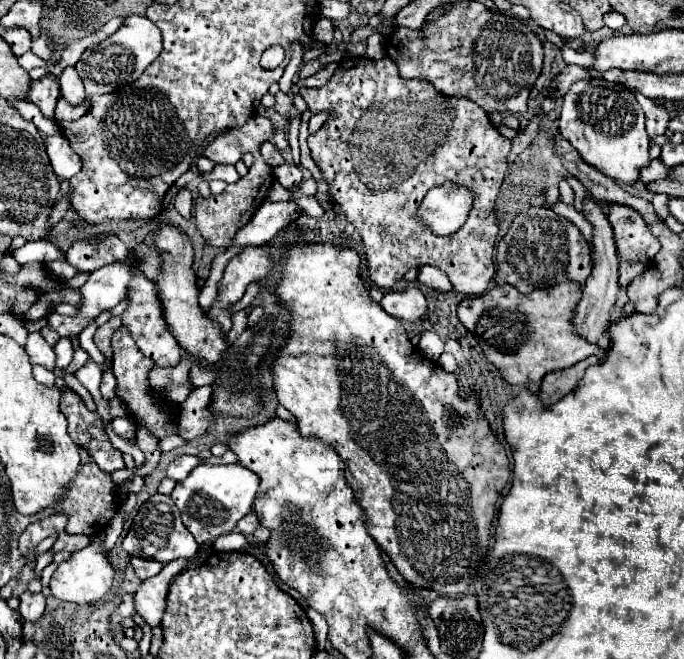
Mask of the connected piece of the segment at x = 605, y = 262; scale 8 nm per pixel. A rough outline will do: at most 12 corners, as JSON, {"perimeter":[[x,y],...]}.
{"perimeter":[[584,199],[594,229],[592,273],[572,325],[607,349],[618,293],[618,251],[602,207]]}

